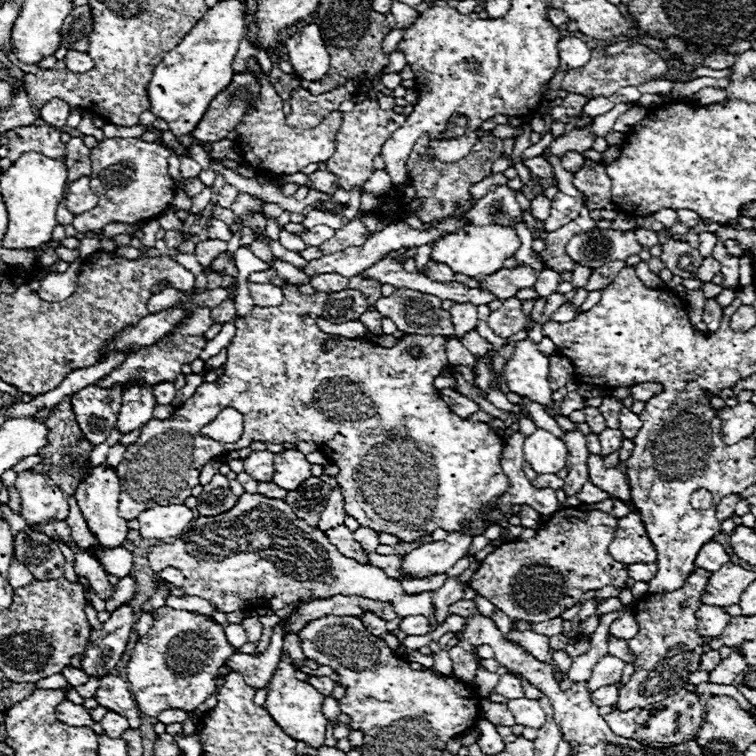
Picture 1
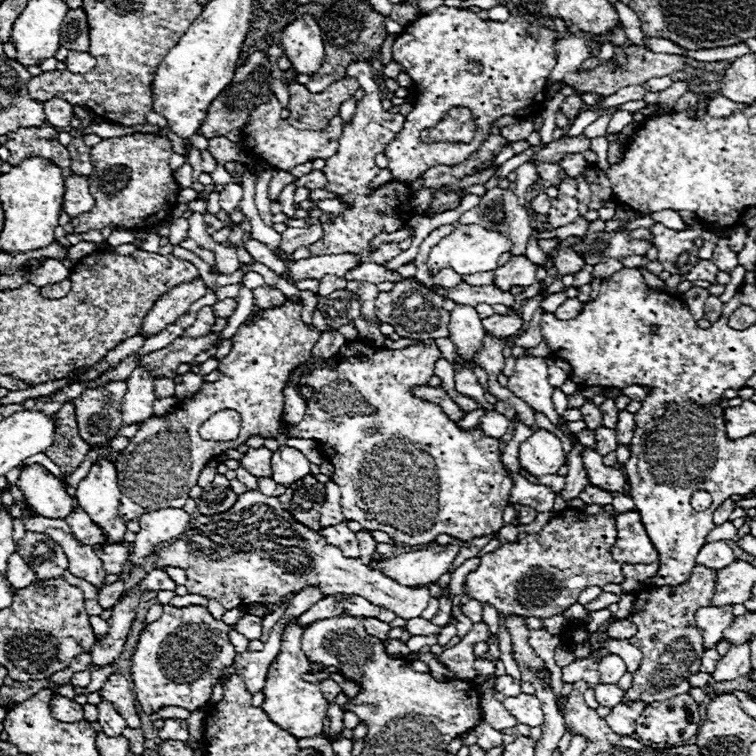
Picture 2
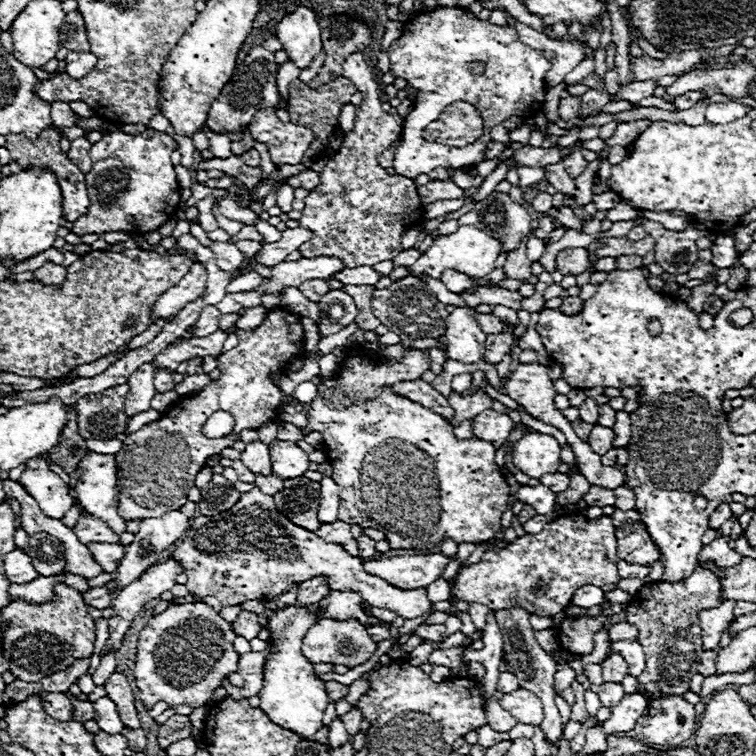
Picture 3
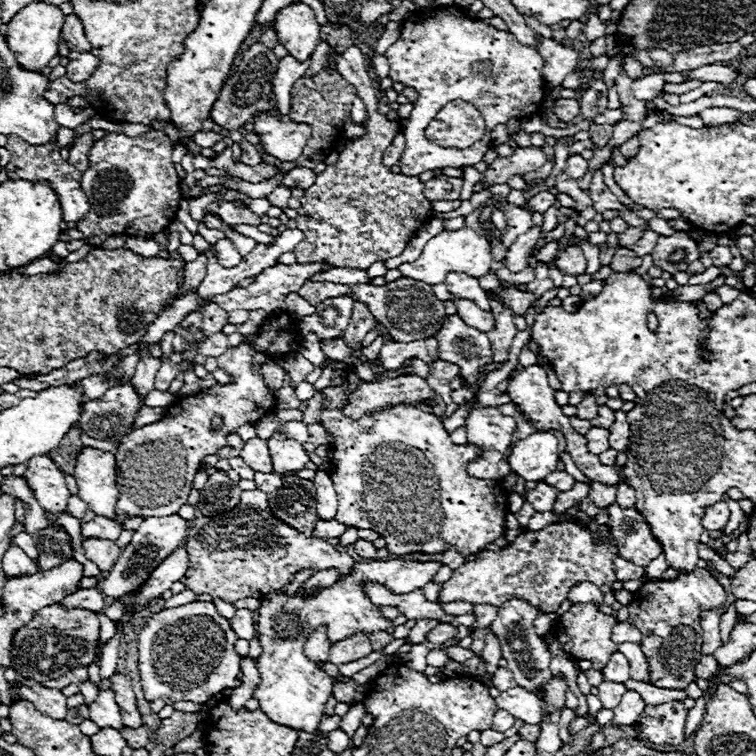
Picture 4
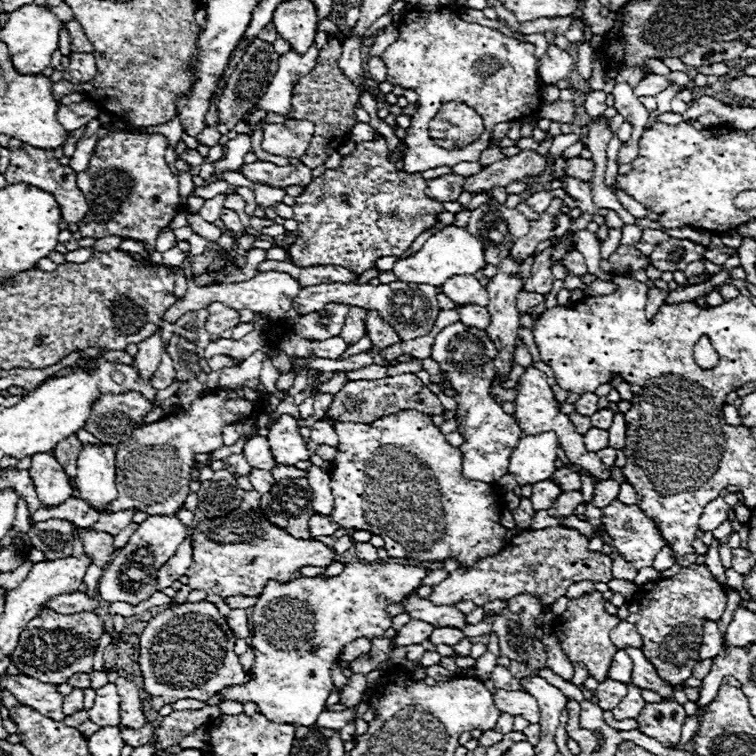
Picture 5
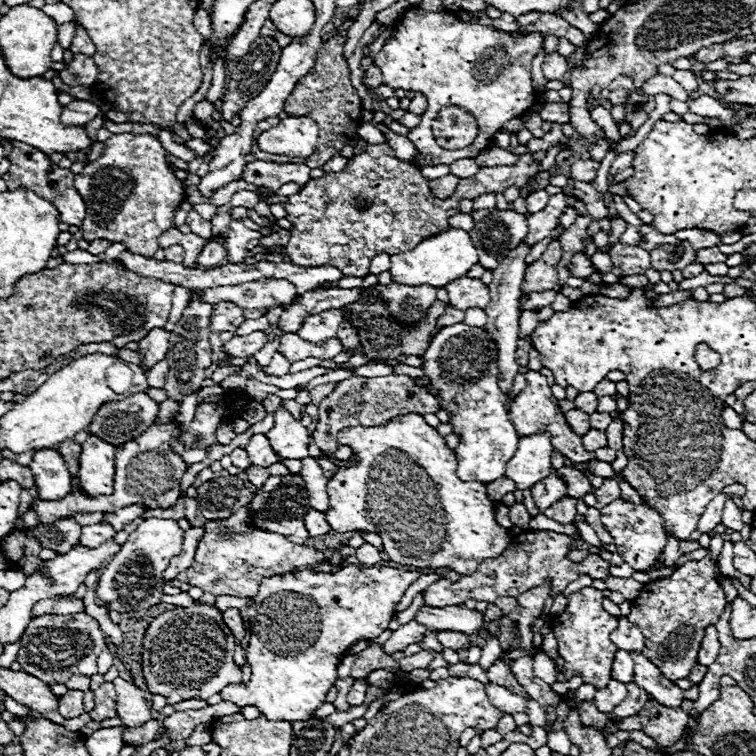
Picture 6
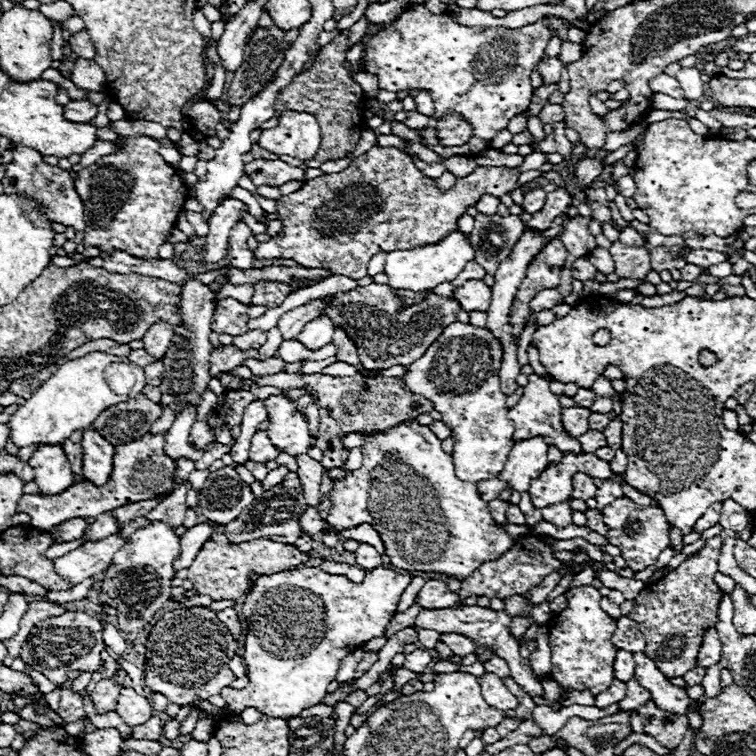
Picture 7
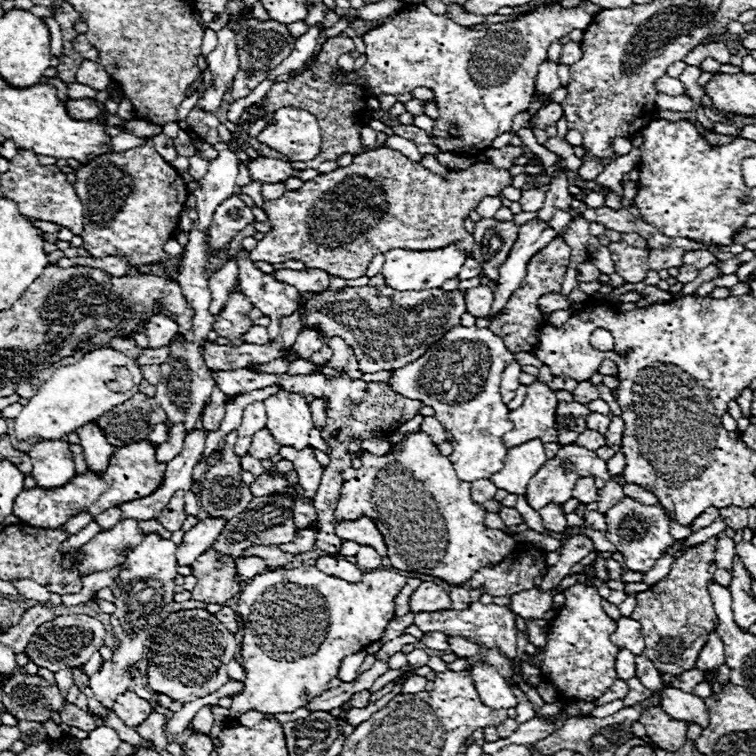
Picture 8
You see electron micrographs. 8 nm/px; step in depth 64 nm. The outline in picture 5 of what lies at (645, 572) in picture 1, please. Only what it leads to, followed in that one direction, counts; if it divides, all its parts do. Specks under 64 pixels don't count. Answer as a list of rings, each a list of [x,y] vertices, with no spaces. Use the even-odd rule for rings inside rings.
[[[616,556],[616,560],[613,560],[612,574],[614,574],[614,578],[620,578],[620,580],[634,580],[638,570],[630,562]]]

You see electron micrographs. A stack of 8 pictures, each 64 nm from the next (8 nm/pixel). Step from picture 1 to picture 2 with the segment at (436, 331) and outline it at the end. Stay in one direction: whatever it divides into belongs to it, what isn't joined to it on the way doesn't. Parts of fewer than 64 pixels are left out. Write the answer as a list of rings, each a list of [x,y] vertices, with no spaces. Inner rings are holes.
[[[402,280],[400,284],[394,284],[390,292],[378,292],[374,300],[376,316],[380,322],[392,324],[400,338],[418,338],[418,340],[442,338],[448,336],[450,314],[444,308],[438,310],[438,298],[440,296],[436,292],[428,292],[428,288],[420,288],[418,282]]]

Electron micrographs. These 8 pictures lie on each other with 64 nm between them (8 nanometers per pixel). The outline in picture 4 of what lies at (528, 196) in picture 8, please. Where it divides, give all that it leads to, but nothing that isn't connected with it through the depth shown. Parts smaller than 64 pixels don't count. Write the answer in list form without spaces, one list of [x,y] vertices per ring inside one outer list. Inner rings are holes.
[[[544,190],[544,192],[540,192],[540,194],[536,194],[536,196],[532,196],[530,200],[528,200],[528,206],[534,210],[534,212],[540,212],[540,214],[544,214],[552,204],[554,204],[554,194],[550,194],[548,190]]]

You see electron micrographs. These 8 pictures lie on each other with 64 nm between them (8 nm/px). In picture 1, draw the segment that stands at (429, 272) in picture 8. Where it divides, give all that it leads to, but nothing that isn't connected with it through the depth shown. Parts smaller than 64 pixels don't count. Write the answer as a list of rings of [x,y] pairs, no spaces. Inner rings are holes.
[[[468,224],[460,230],[456,230],[454,234],[440,238],[432,248],[432,260],[440,262],[440,264],[448,264],[458,274],[488,276],[488,274],[500,270],[504,260],[508,256],[512,256],[518,246],[520,246],[520,240],[518,240],[512,226],[504,228],[504,226],[498,226],[498,224],[488,224],[488,226]]]

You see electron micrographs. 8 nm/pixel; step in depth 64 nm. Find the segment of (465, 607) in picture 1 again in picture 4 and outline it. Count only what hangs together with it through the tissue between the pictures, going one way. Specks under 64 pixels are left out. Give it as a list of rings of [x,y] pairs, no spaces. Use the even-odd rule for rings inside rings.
[[[476,604],[474,606],[474,614],[476,614],[476,624],[474,628],[488,628],[492,624],[492,620],[498,614],[498,606],[492,604]]]

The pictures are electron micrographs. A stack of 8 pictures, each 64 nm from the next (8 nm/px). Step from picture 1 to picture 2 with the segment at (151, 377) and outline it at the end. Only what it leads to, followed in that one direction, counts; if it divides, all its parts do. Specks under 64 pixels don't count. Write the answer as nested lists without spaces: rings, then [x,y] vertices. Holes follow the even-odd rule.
[[[212,332],[212,334],[200,336],[200,338],[182,336],[182,338],[176,338],[172,344],[168,344],[166,348],[156,350],[156,352],[140,358],[140,366],[148,368],[154,378],[156,376],[174,378],[180,364],[192,362],[194,356],[208,352],[214,344],[220,344],[220,342],[222,342],[220,332]]]

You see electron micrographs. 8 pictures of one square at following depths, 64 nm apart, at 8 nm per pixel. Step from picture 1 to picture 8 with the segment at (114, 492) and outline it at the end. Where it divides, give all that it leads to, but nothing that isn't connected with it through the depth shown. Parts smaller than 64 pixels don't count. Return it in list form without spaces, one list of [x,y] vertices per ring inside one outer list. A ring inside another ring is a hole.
[[[96,422],[84,424],[76,430],[76,434],[80,436],[80,446],[84,448],[84,456],[86,456],[90,472],[104,472],[114,448],[102,436],[98,424]]]

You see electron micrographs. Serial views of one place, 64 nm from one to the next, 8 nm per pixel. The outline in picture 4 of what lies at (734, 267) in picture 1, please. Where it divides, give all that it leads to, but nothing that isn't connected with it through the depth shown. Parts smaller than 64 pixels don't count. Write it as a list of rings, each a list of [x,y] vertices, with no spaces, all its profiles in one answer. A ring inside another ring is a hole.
[[[722,242],[722,244],[718,244],[714,250],[710,250],[708,254],[710,254],[710,258],[712,258],[714,266],[728,266],[728,264],[732,262],[730,246],[726,246],[724,242]]]

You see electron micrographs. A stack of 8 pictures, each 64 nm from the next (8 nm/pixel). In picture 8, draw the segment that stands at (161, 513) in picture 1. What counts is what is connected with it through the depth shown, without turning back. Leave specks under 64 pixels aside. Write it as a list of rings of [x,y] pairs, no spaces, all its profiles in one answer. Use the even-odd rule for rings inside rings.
[[[156,534],[144,536],[144,540],[132,548],[122,562],[124,570],[116,578],[114,584],[110,584],[110,590],[114,592],[114,604],[116,612],[110,614],[110,634],[116,642],[112,660],[106,660],[96,674],[92,674],[90,688],[94,690],[94,696],[106,706],[112,708],[116,702],[116,696],[120,692],[132,690],[132,668],[138,666],[138,662],[148,660],[148,646],[152,636],[156,634],[156,628],[164,620],[164,608],[166,604],[174,602],[174,580],[178,576],[176,572],[176,544],[172,540],[162,540]]]

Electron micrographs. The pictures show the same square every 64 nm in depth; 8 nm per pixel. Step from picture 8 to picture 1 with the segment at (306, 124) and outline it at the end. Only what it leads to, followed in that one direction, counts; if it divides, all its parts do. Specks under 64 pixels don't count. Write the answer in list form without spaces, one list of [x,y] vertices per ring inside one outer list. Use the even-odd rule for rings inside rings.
[[[258,74],[262,92],[260,100],[244,114],[242,122],[236,126],[238,132],[238,146],[244,152],[246,162],[256,168],[258,172],[266,172],[272,176],[280,174],[294,174],[302,166],[312,164],[312,162],[326,162],[334,152],[336,152],[336,134],[342,124],[342,114],[336,110],[328,118],[322,120],[320,126],[310,128],[310,130],[300,130],[300,128],[290,128],[286,124],[286,116],[282,112],[282,100],[276,94],[274,86],[270,84],[266,74]]]

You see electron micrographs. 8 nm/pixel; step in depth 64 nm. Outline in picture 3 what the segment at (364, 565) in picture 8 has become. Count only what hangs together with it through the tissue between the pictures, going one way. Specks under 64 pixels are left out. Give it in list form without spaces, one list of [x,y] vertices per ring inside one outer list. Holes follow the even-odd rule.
[[[362,534],[362,536],[358,536],[358,540],[356,540],[356,542],[358,542],[358,554],[360,554],[360,558],[362,558],[362,560],[370,560],[370,558],[374,558],[374,556],[378,554],[378,552],[376,552],[376,548],[374,548],[374,544],[376,544],[376,542],[374,542],[374,540],[370,540],[368,536],[364,536],[364,534]]]

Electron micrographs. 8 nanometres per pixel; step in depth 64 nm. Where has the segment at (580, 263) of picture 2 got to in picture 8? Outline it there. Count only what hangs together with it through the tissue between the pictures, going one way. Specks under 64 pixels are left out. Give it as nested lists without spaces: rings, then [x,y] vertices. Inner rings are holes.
[[[582,262],[578,266],[578,282],[596,282],[600,278],[600,270],[592,262]]]

